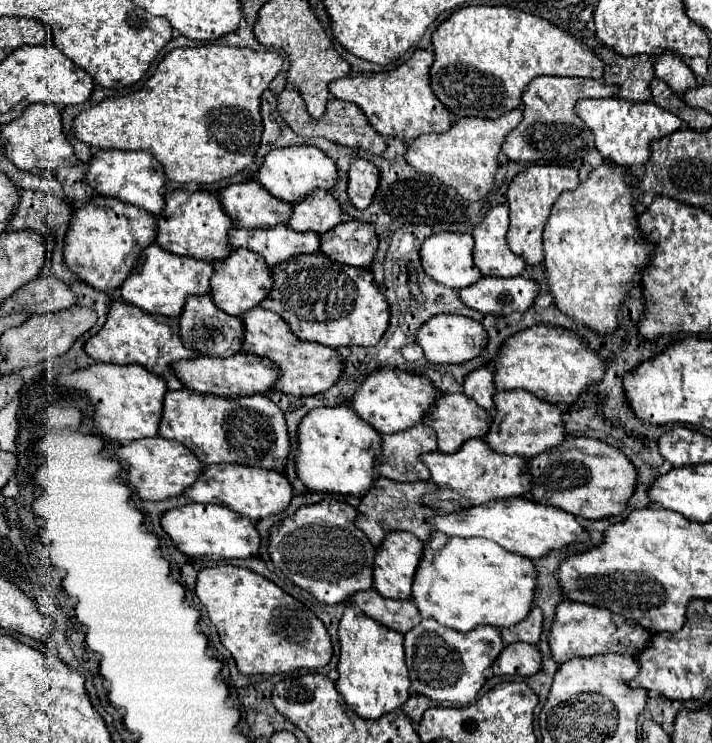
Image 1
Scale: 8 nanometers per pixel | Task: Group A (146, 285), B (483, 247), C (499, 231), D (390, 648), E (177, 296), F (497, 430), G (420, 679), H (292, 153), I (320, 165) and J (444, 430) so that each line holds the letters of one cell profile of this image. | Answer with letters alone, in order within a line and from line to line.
A E
B C
D
F
G
H I
J

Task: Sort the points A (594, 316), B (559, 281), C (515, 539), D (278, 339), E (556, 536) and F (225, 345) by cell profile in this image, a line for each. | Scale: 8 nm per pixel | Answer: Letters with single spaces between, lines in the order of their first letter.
A B
C E
D
F

